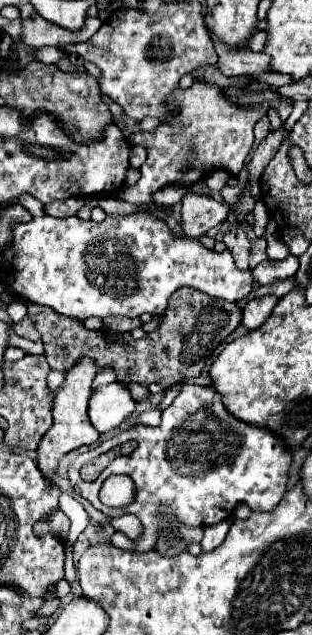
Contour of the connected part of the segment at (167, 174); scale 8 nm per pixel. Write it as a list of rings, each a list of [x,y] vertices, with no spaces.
[[[195,81],[195,87],[191,87],[187,91],[177,89],[171,99],[181,107],[179,113],[173,113],[171,117],[165,117],[161,121],[161,125],[157,127],[157,131],[153,131],[153,133],[133,133],[131,139],[129,139],[133,145],[147,147],[149,155],[147,155],[147,161],[141,165],[141,179],[133,187],[123,187],[117,193],[127,203],[149,205],[149,203],[153,203],[153,193],[155,191],[159,191],[167,185],[173,185],[173,183],[189,187],[189,185],[197,183],[199,179],[203,179],[205,175],[209,175],[213,169],[219,169],[219,167],[223,167],[231,175],[239,175],[239,171],[245,163],[245,157],[249,155],[249,151],[253,147],[253,127],[261,119],[261,111],[243,109],[239,105],[233,105],[233,103],[229,103],[229,99],[225,97],[225,93],[221,89],[211,87],[207,83],[199,83],[199,81]]]

